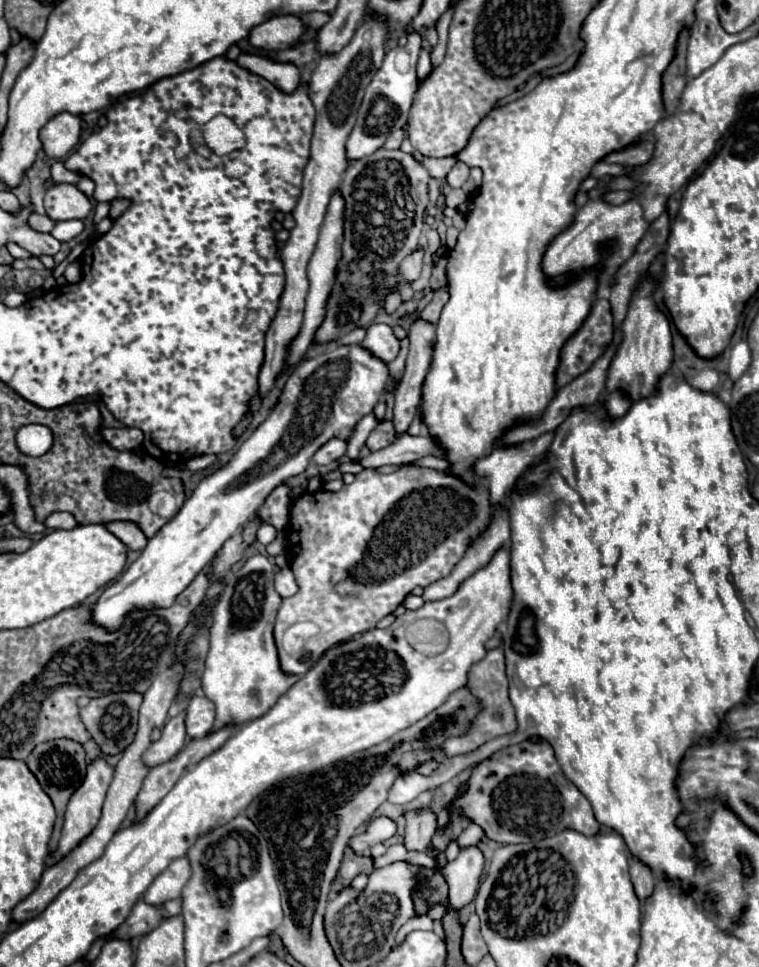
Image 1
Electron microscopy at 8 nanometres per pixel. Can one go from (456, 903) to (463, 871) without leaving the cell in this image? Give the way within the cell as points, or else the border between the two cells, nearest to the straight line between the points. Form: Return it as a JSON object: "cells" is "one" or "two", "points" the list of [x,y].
{"cells":"one","points":[[457,887]]}

